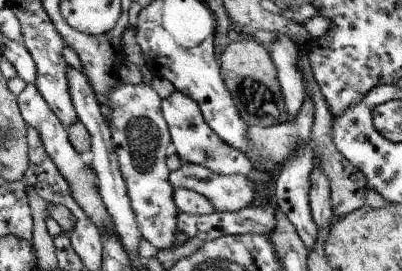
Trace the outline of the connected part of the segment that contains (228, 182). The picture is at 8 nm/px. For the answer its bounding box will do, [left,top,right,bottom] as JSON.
[169,162,256,212]

